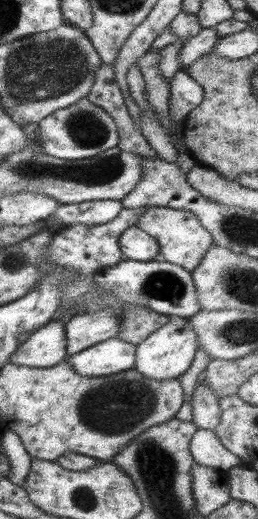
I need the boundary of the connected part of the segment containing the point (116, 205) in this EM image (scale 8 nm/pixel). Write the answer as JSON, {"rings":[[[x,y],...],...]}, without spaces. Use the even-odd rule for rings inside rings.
{"rings":[[[111,199],[88,200],[73,204],[60,204],[52,215],[43,221],[60,222],[63,226],[80,223],[98,226],[114,219],[123,207],[120,201]]]}

